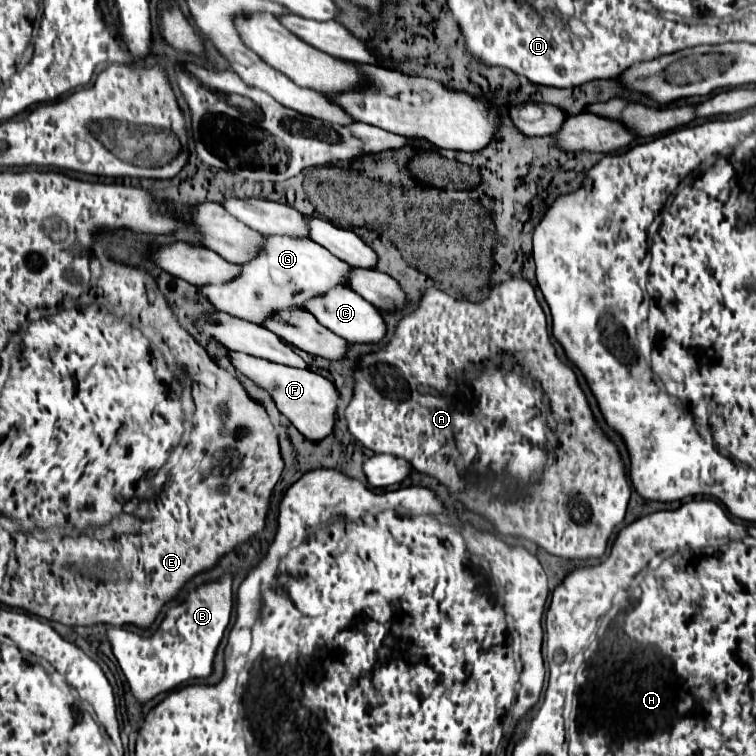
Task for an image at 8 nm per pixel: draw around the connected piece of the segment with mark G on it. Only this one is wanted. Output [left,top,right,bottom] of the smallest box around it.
[197,235,349,325]

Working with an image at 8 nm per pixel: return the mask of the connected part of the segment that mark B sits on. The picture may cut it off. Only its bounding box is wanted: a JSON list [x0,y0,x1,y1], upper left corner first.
[107,573,233,705]

